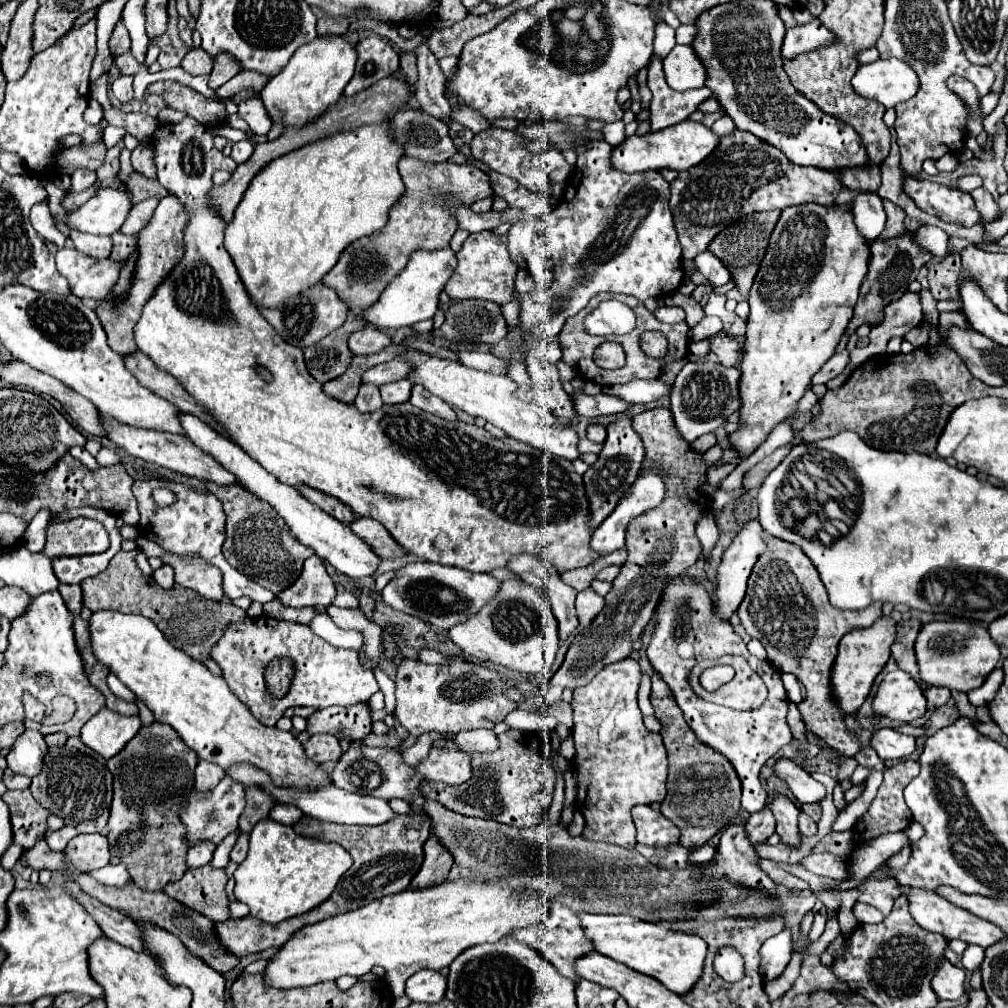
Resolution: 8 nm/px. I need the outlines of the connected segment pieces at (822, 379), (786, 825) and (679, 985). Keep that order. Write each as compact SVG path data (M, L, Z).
M844 348L842 352L836 352L836 354L820 368L820 372L812 378L812 384L826 384L828 380L836 378L838 374L844 372L844 368L848 366L848 360L850 360L848 348Z
M774 794L770 810L776 818L776 832L780 834L782 842L796 846L800 832L798 832L798 808L794 806L794 802L784 794Z
M578 914L578 918L584 934L588 936L596 952L602 952L604 956L622 962L628 968L634 968L636 972L660 980L668 990L676 994L686 994L702 974L706 958L706 942L700 936L672 932L662 924L638 920L634 916L624 916L624 914L618 916Z

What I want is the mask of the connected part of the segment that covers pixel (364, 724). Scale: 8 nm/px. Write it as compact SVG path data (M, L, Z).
M354 704L350 708L330 706L316 710L308 720L306 732L312 734L334 734L338 740L362 740L372 730L368 704Z

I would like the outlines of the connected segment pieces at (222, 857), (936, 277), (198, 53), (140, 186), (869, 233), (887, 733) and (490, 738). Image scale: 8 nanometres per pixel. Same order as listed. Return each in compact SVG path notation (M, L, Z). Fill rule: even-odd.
M238 832L226 836L226 838L218 844L218 848L216 848L216 852L214 852L214 860L212 860L212 866L214 866L214 868L224 868L224 866L230 862L230 850L232 850L236 838L238 838Z
M948 256L942 262L934 264L928 270L928 282L930 282L930 292L936 300L950 300L950 302L960 302L958 294L958 276L960 276L960 256Z
M194 48L183 58L181 67L193 76L210 74L213 60L202 48Z
M132 172L128 176L128 180L124 182L124 188L130 190L134 204L138 204L138 202L142 202L142 200L146 200L150 196L158 196L158 198L168 196L168 192L160 186L158 180L150 180L140 172Z
M860 192L850 202L850 210L854 216L854 224L858 232L868 240L876 240L886 224L886 212L882 206L882 198L872 192Z
M878 728L870 738L870 746L882 760L902 760L914 752L914 736L900 734L892 728Z
M466 730L456 734L454 742L458 742L460 750L464 752L492 752L498 748L498 740L492 730Z

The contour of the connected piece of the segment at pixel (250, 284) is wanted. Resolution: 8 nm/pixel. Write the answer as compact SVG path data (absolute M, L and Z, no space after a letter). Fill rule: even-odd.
M386 120L380 126L360 126L354 132L316 140L284 158L272 160L252 180L224 232L224 246L234 260L250 300L258 308L278 308L290 298L302 296L304 290L310 290L310 286L322 280L350 242L386 224L388 208L404 194L404 182L396 168L404 152L402 146L390 140L388 128L390 124Z

